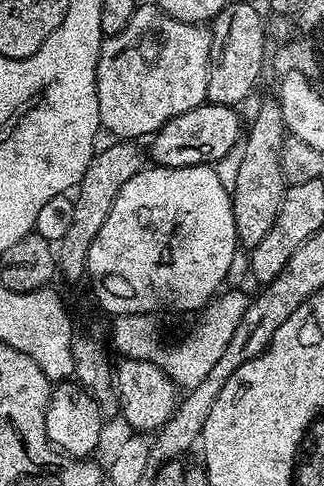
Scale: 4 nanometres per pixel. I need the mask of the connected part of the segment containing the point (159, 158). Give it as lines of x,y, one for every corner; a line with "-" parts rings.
202,103
183,115
175,115
152,134
147,145
147,153
154,166
162,165
168,169
195,167
196,165
216,166
233,149
238,148
237,132
242,132
241,117
231,105
210,105

